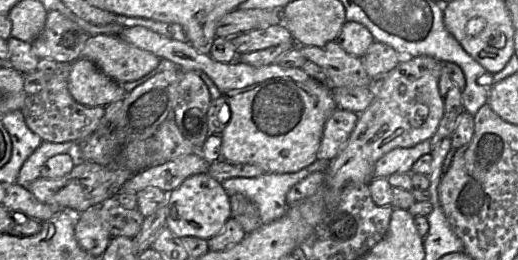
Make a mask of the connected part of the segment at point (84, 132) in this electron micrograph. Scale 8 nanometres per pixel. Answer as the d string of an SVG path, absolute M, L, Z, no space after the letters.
M59 63L46 86L38 93L28 95L21 112L30 130L44 141L53 143L78 142L89 137L104 115L105 107L84 106L74 100L68 90L72 63Z

